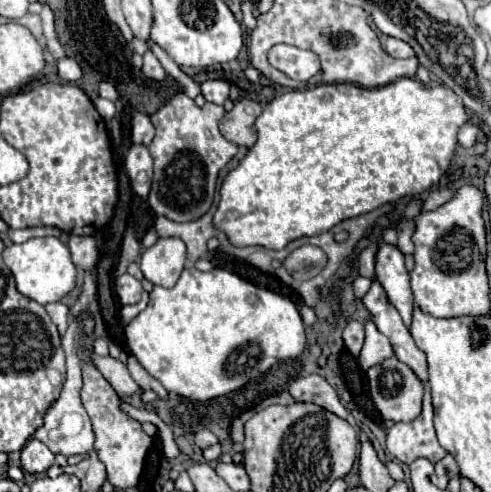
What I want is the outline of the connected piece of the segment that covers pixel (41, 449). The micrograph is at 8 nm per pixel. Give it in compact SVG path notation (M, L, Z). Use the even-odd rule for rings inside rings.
M30 440L22 448L22 470L30 474L46 474L48 468L54 464L54 454L46 444L40 440Z

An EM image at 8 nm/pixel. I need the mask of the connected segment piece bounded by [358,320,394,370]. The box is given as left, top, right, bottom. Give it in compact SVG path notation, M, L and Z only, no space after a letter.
M366 320L366 342L364 342L364 348L358 358L362 370L382 364L384 360L388 360L392 356L394 356L394 350L392 350L392 344L388 342L388 338L378 332L378 328L374 326L372 320Z

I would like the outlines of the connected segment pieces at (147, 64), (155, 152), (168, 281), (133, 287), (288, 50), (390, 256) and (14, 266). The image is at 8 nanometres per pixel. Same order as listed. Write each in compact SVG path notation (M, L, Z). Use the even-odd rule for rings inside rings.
M150 50L144 54L144 76L150 78L150 80L156 80L156 82L164 82L166 80L164 68L160 66L158 58Z
M178 92L168 104L150 116L156 128L156 138L148 148L154 160L154 178L148 202L156 214L176 222L186 222L210 210L218 172L238 152L238 146L228 142L218 130L218 122L224 112L226 110L220 104L206 102L204 106L196 106L192 98Z
M172 236L172 238L158 238L158 242L144 250L140 268L144 272L144 278L148 278L152 284L172 288L176 280L180 278L186 264L186 244Z
M122 274L116 278L116 294L120 304L136 304L142 294L142 284L134 276Z
M278 44L268 52L268 62L282 70L292 80L310 80L320 72L320 60L312 50L300 50L296 46Z
M386 242L380 244L378 254L376 254L376 278L384 286L388 300L400 312L402 322L410 326L414 298L410 290L410 276L404 268L404 254L396 246L386 244Z
M32 238L22 244L10 244L4 248L2 258L14 274L18 292L42 306L60 302L76 286L76 266L70 260L68 246L58 238Z

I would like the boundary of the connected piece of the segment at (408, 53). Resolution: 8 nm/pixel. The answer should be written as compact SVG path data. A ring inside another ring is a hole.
M396 38L386 40L386 52L394 58L412 58L416 54L410 44L406 44L404 40L396 40Z

